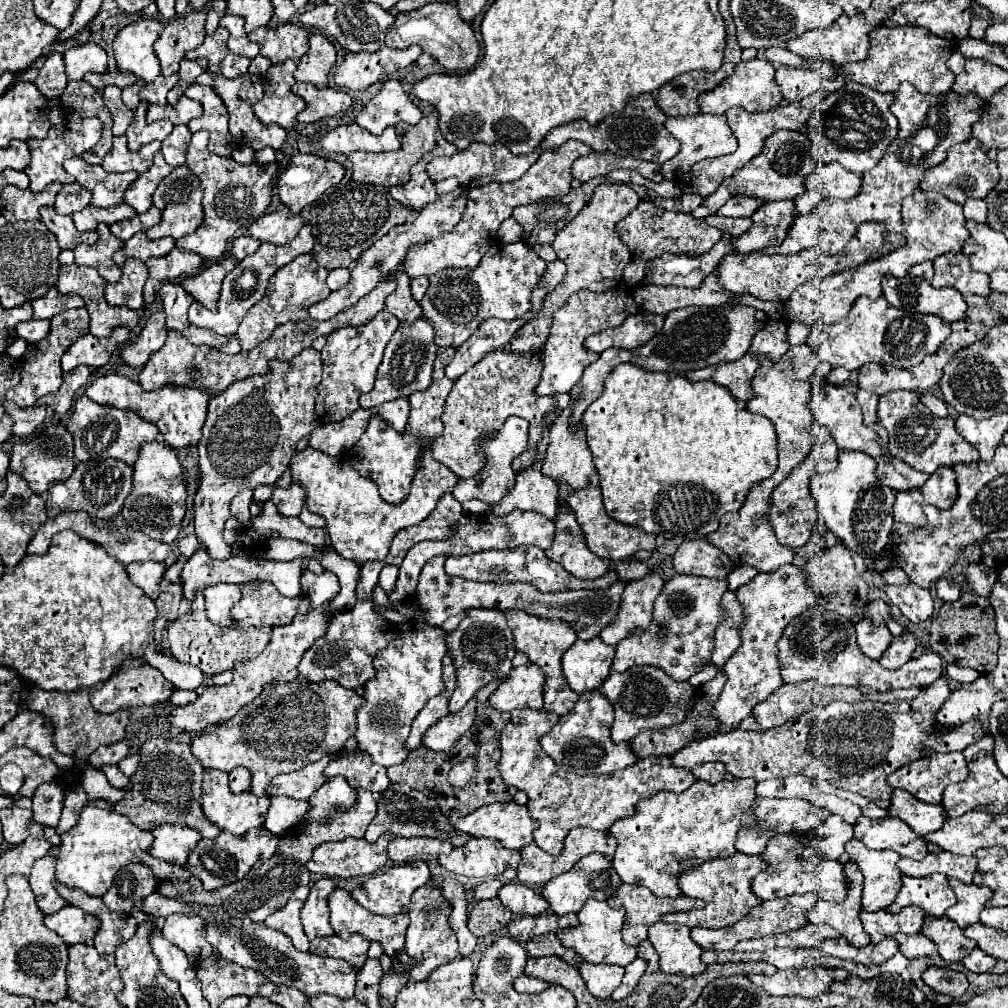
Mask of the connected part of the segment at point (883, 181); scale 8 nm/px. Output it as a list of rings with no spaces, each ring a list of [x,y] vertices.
[[[900,87],[896,91],[894,103],[890,105],[890,111],[898,119],[898,135],[888,145],[880,163],[862,175],[860,195],[848,201],[826,199],[818,203],[812,213],[796,217],[794,225],[790,227],[786,239],[780,245],[764,247],[762,253],[792,255],[802,249],[822,245],[826,253],[834,255],[834,253],[840,253],[844,245],[854,237],[858,225],[868,223],[868,221],[888,225],[888,229],[902,233],[904,231],[902,217],[900,217],[902,199],[906,195],[912,195],[912,191],[920,185],[926,169],[946,159],[946,151],[954,143],[962,143],[970,137],[972,125],[982,117],[984,103],[978,103],[978,99],[966,99],[962,95],[948,93],[948,111],[942,111],[938,97],[916,93],[912,87]]]

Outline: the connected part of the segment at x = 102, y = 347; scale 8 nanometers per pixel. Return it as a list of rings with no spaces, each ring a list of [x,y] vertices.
[[[116,327],[106,339],[98,339],[86,333],[62,355],[62,371],[72,371],[76,365],[88,365],[92,369],[98,369],[106,365],[112,351],[122,347],[128,339],[130,331],[126,327]]]

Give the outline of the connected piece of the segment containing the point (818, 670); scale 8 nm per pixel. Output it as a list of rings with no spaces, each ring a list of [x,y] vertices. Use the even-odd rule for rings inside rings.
[[[820,605],[806,609],[792,623],[788,623],[782,639],[778,641],[778,651],[780,651],[778,661],[784,683],[800,683],[816,679],[824,687],[846,685],[870,691],[892,691],[892,689],[912,689],[912,687],[926,689],[934,681],[938,681],[944,673],[942,659],[936,653],[924,653],[922,657],[910,659],[900,669],[894,671],[880,667],[878,661],[866,659],[860,653],[852,621],[834,611],[826,611]]]

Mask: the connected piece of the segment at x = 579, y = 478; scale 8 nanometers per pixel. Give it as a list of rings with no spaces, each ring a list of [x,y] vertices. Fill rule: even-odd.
[[[570,407],[562,411],[562,417],[558,417],[558,423],[550,427],[550,445],[546,451],[546,457],[542,461],[542,473],[556,481],[556,485],[570,485],[570,495],[578,489],[586,489],[590,485],[590,477],[596,473],[596,467],[592,463],[592,453],[586,445],[584,431],[578,427],[576,431],[570,431]]]

